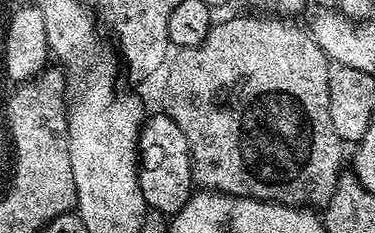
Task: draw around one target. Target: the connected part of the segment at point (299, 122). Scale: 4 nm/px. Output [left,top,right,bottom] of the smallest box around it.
[164,16,342,208]

